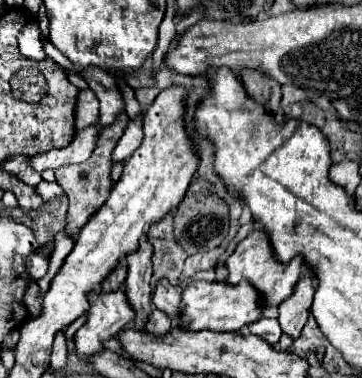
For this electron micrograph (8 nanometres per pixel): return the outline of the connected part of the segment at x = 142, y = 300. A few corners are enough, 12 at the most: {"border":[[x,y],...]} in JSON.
{"border":[[145,237],[127,255],[129,303],[137,311],[133,327],[145,329],[151,305],[151,255]]}

